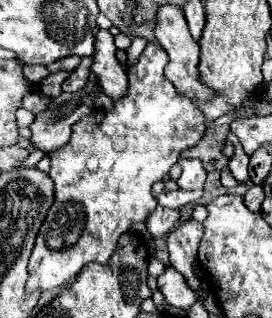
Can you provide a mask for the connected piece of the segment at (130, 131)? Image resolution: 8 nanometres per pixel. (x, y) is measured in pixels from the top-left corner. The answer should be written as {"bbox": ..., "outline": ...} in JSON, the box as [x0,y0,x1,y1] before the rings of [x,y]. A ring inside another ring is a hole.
{"bbox":[26,43,204,291],"outline":[[[148,43],[140,61],[126,69],[130,81],[128,95],[114,101],[114,111],[108,113],[102,107],[96,107],[88,117],[84,117],[84,121],[78,121],[72,127],[70,141],[50,153],[52,165],[48,175],[56,185],[56,201],[48,211],[32,249],[28,265],[30,279],[26,285],[28,291],[52,291],[64,287],[76,279],[84,265],[106,263],[114,253],[120,235],[124,235],[134,223],[144,223],[148,213],[158,205],[152,195],[152,185],[170,171],[184,149],[194,147],[204,135],[204,115],[164,77],[166,63],[166,51],[156,43]]]}

